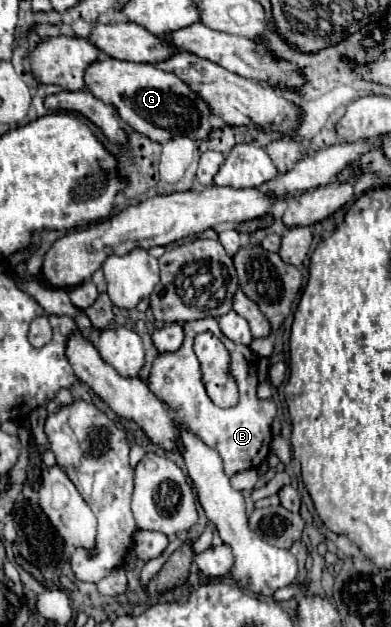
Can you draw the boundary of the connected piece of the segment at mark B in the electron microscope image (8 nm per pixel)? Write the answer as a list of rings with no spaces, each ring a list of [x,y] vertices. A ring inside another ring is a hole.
[[[214,317],[188,321],[184,325],[184,333],[184,345],[180,351],[162,353],[160,357],[156,357],[156,361],[152,365],[148,387],[154,391],[154,395],[158,399],[162,399],[166,405],[170,405],[176,411],[178,419],[182,419],[182,423],[186,423],[186,427],[190,427],[190,431],[194,431],[204,443],[218,449],[218,453],[224,459],[228,477],[232,477],[238,471],[258,467],[270,453],[270,441],[272,441],[270,423],[276,417],[274,401],[258,401],[258,397],[256,397],[258,357],[250,351],[250,347],[238,345],[238,343],[226,339],[222,335],[222,331],[218,329],[218,320]],[[206,331],[212,332],[226,345],[230,359],[232,359],[230,367],[232,367],[232,375],[238,383],[238,389],[240,389],[240,401],[230,409],[212,405],[210,397],[206,395],[206,389],[202,387],[200,365],[198,365],[198,359],[194,353],[193,341],[197,334]],[[252,363],[254,363],[254,371],[252,371]]]

